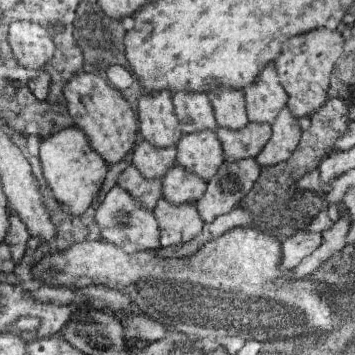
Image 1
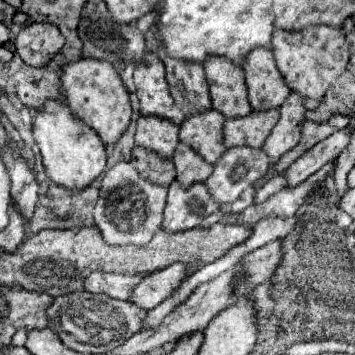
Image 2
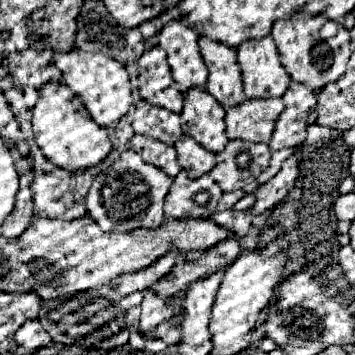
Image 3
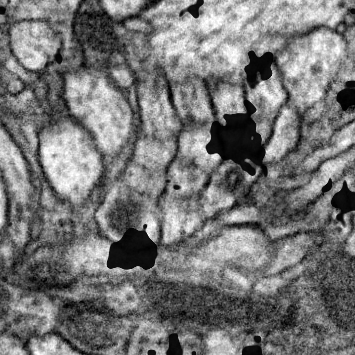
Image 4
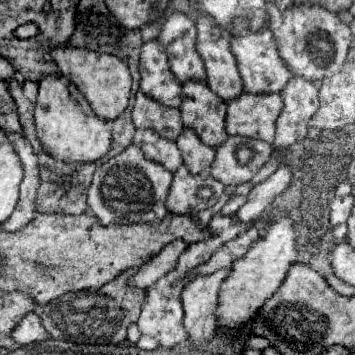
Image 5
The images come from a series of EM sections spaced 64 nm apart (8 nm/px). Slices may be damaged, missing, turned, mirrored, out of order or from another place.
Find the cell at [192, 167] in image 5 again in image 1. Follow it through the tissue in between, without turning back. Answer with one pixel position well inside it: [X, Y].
[181, 188]

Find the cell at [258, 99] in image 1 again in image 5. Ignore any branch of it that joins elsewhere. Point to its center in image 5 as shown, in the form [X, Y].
[260, 63]

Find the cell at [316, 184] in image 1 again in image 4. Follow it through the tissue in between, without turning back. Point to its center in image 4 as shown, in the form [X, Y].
[296, 182]

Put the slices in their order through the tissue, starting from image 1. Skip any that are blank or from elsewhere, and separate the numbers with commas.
1, 4, 2, 3, 5

